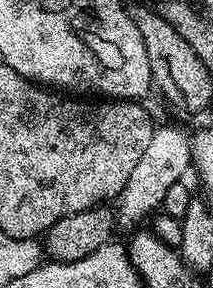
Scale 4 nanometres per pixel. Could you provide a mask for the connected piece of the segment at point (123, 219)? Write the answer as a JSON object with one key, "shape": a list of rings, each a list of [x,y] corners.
{"shape":[[[159,125],[157,127],[157,129],[155,129],[154,135],[152,136],[152,140],[148,140],[148,149],[146,151],[144,151],[144,153],[142,153],[142,157],[141,157],[140,161],[138,161],[138,163],[136,163],[136,168],[132,172],[132,176],[128,176],[128,184],[124,184],[124,188],[122,189],[121,194],[119,194],[116,199],[116,222],[119,227],[132,226],[131,228],[134,228],[134,227],[137,227],[139,224],[142,224],[142,223],[137,224],[137,222],[144,221],[146,217],[147,217],[146,218],[146,221],[147,221],[147,219],[149,219],[151,217],[151,215],[153,215],[155,213],[155,211],[157,211],[159,209],[159,207],[161,207],[162,201],[164,200],[164,196],[167,195],[168,188],[172,187],[172,184],[181,182],[181,181],[183,181],[183,179],[185,179],[187,177],[185,175],[186,170],[187,170],[187,174],[188,174],[188,171],[191,169],[191,166],[192,166],[192,159],[190,156],[190,139],[191,139],[191,135],[189,133],[185,134],[185,132],[182,131],[181,128],[178,126]]]}

